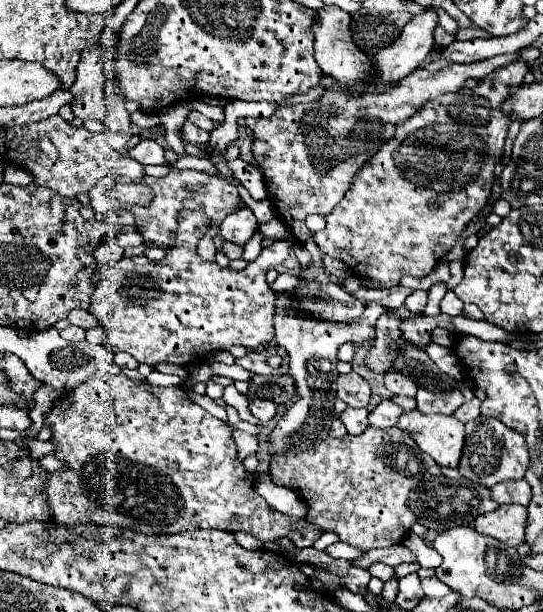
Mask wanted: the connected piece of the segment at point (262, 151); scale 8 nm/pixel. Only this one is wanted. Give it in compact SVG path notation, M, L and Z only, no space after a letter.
M521 51L469 65L451 63L435 73L417 69L405 77L399 87L393 87L385 93L361 93L361 97L349 97L341 85L333 85L325 89L317 101L281 105L267 119L249 117L245 123L257 133L253 153L263 169L267 193L277 219L289 227L291 235L299 243L307 243L309 229L305 227L305 217L311 213L333 211L333 207L351 187L357 171L385 141L395 135L399 121L411 117L427 101L461 89L467 79L481 81L481 77L487 77L495 69L513 63L519 59L519 55Z

